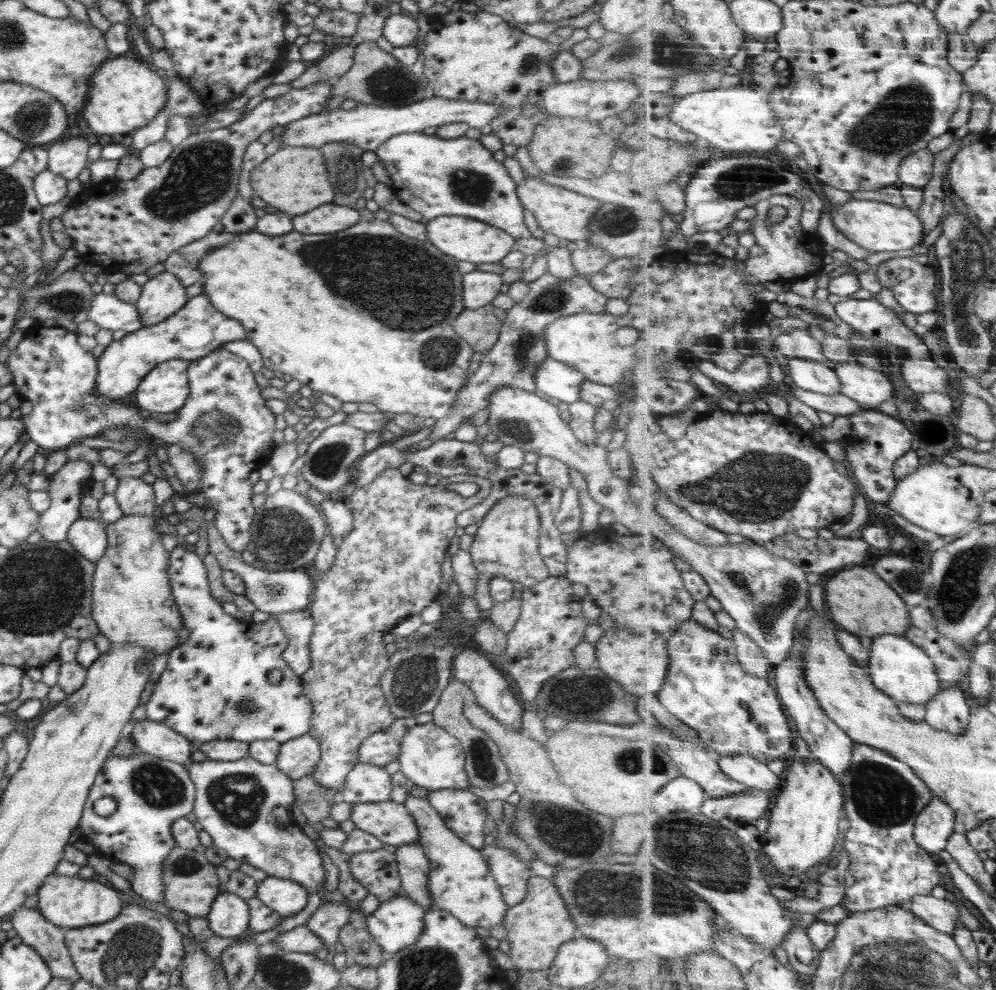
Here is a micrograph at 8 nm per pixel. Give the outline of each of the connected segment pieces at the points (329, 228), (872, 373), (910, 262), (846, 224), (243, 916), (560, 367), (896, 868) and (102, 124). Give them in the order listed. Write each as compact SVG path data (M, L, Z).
M324 204L291 219L294 231L313 235L330 235L351 228L360 221L356 208Z
M858 362L842 363L836 368L843 381L842 394L857 400L863 406L876 408L894 398L894 384L886 372L862 366Z
M895 257L876 267L882 286L895 292L899 305L916 315L938 308L938 272L924 259Z
M851 198L846 203L834 207L830 214L840 233L844 233L850 240L875 252L915 248L918 244L922 244L926 236L926 225L920 219L919 212L887 202Z
M231 892L218 893L205 918L217 936L238 937L249 927L249 904Z
M548 358L537 366L533 379L536 388L556 402L573 403L579 399L580 385L587 378L578 369Z
M857 743L853 763L850 770L840 776L846 796L847 817L851 827L846 833L845 849L850 854L849 879L856 880L847 889L847 895L842 904L827 908L818 914L818 920L838 926L851 914L868 912L889 906L907 906L916 895L928 896L936 886L940 886L942 874L938 870L938 861L932 854L920 847L915 838L915 828L919 816L933 803L935 794L926 784L923 777L918 776L910 764L887 750L873 747L869 744Z
M126 55L106 59L90 77L88 102L80 114L96 134L114 134L116 138L132 134L148 125L168 102L165 78L148 63L141 63Z

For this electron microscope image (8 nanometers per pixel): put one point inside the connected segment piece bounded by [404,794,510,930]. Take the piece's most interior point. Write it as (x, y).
(460, 881)

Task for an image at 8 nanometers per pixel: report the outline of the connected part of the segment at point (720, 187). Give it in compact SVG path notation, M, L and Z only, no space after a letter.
M770 155L723 157L700 166L695 176L686 186L687 209L682 218L673 222L674 245L682 246L691 236L709 231L721 231L738 219L738 212L756 206L759 202L776 195L792 195L800 198L805 209L802 216L804 231L816 233L824 213L824 200L816 194L812 184L800 174L789 172L782 162Z

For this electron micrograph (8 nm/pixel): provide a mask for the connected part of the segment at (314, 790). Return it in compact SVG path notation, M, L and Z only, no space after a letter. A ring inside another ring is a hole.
M311 775L293 781L293 787L295 803L310 824L330 816L330 807L339 801L338 794L340 790L322 786L319 782L313 780Z

